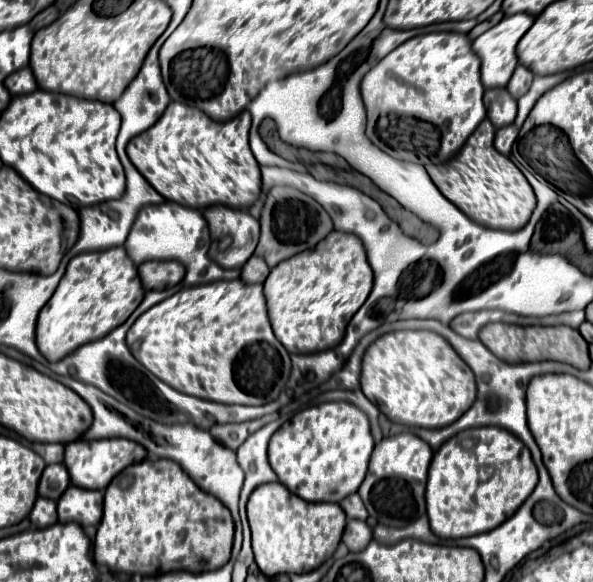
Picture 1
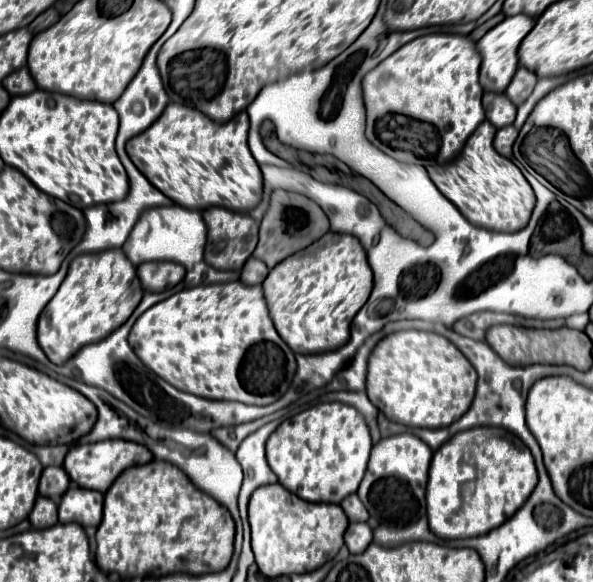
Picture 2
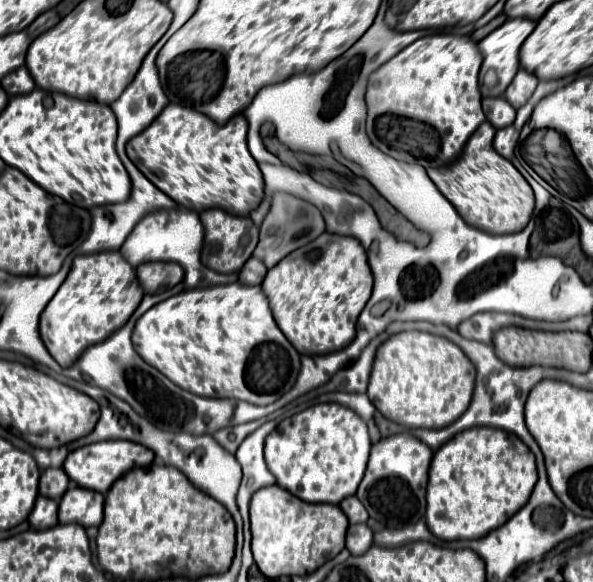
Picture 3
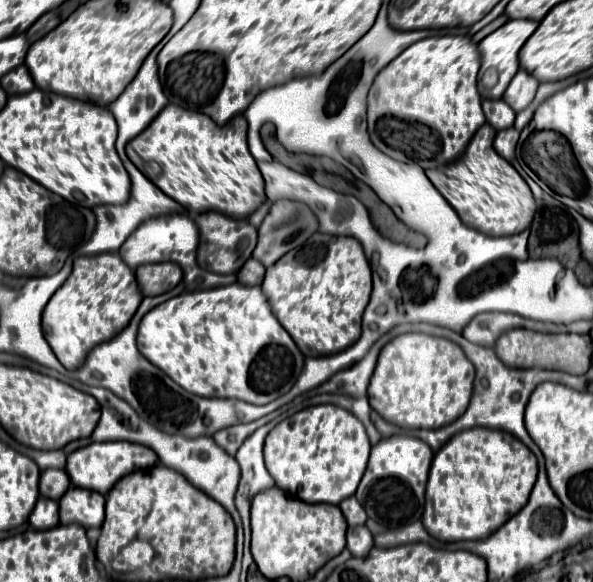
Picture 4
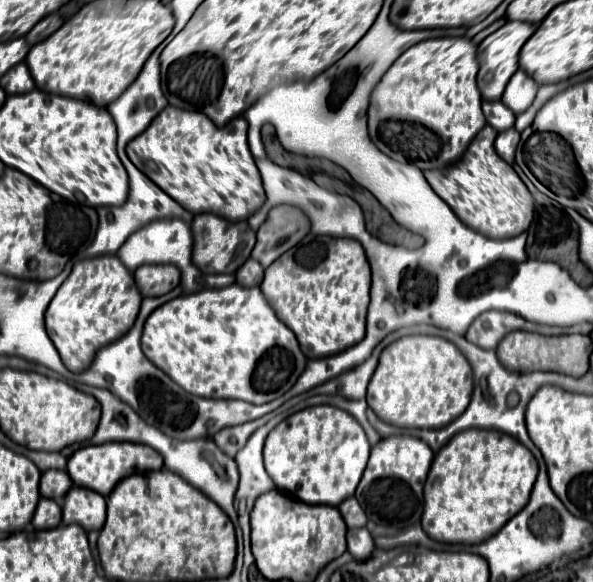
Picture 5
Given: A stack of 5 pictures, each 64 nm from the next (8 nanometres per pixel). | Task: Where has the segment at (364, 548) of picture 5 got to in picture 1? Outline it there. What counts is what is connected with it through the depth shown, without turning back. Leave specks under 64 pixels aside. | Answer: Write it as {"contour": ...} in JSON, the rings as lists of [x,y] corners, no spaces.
{"contour":[[[348,520],[342,542],[348,546],[350,552],[360,552],[366,548],[366,544],[372,540],[372,530],[366,522],[362,520]]]}

